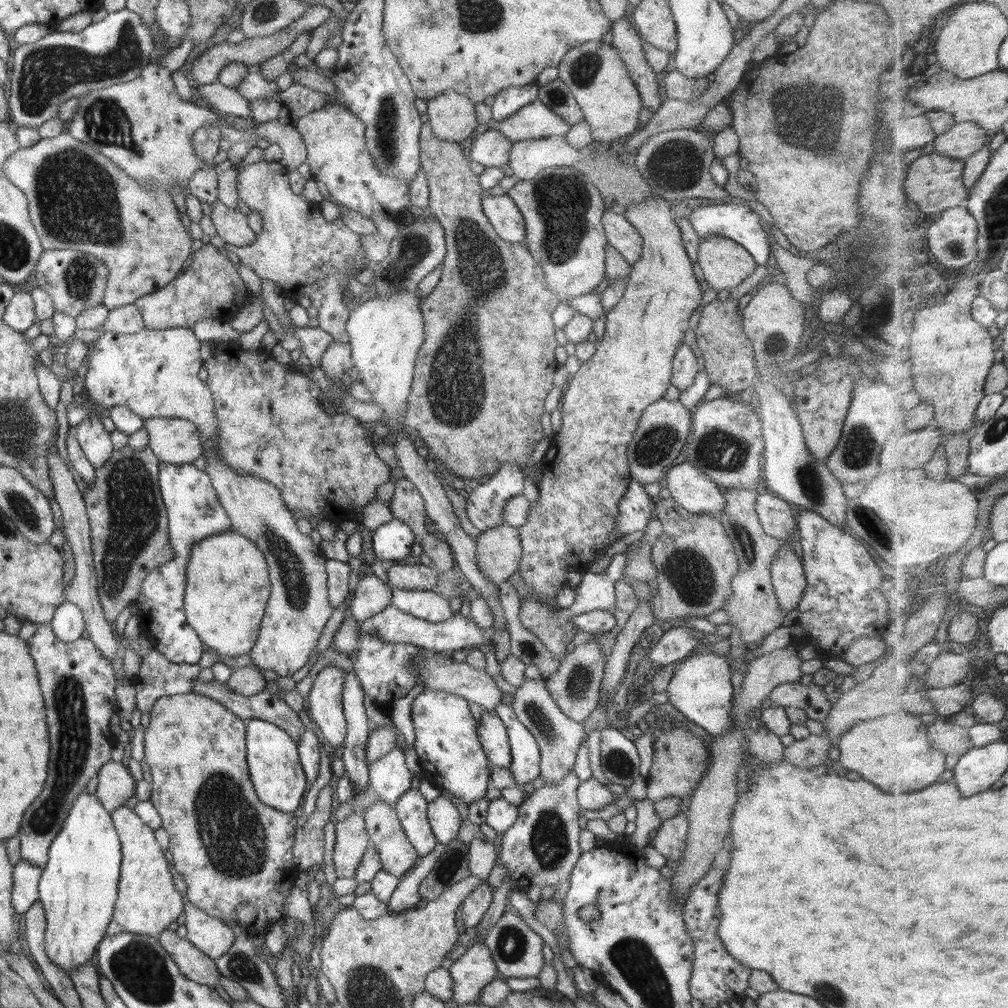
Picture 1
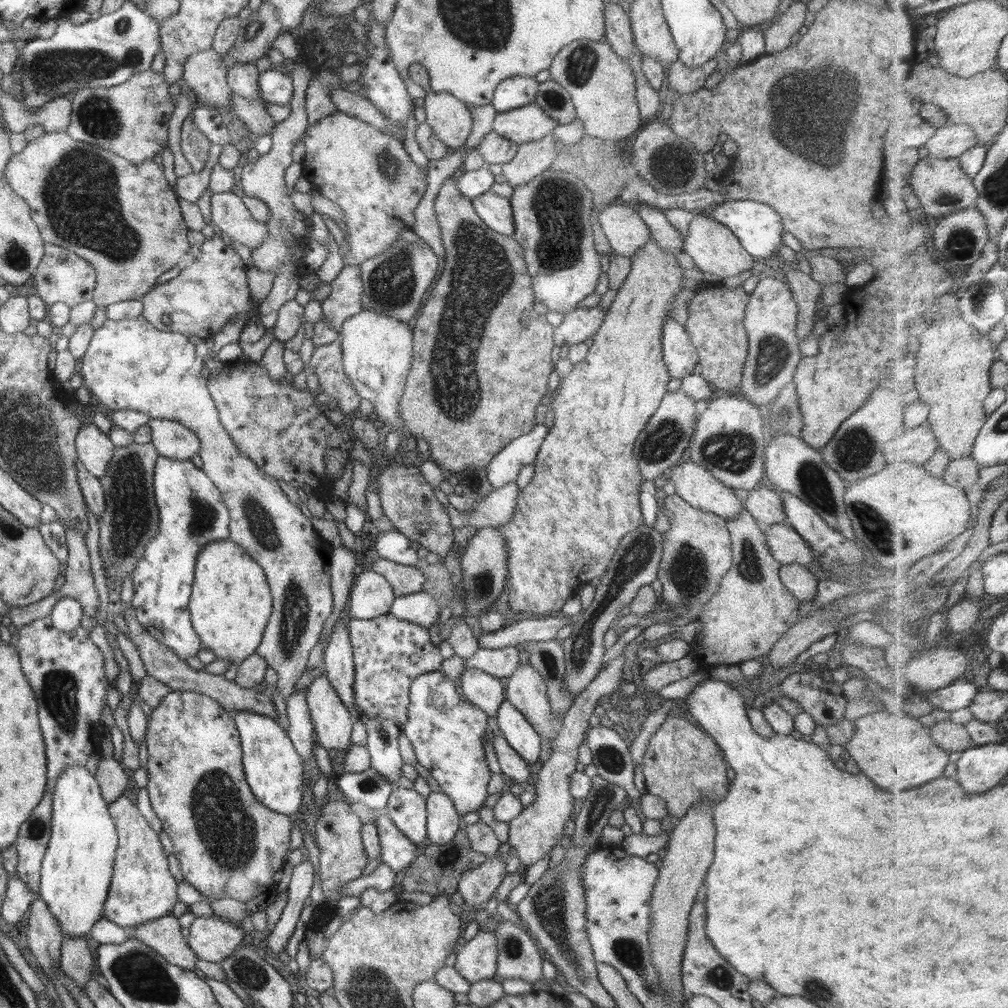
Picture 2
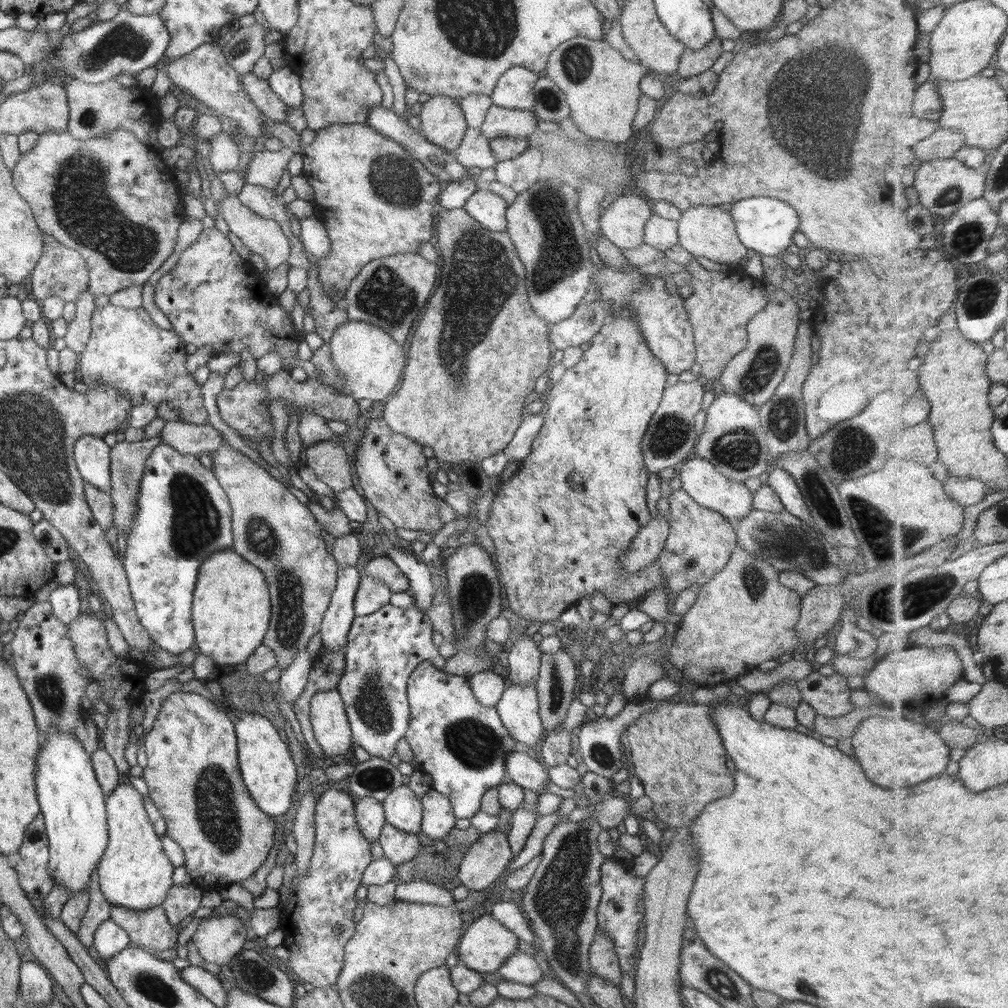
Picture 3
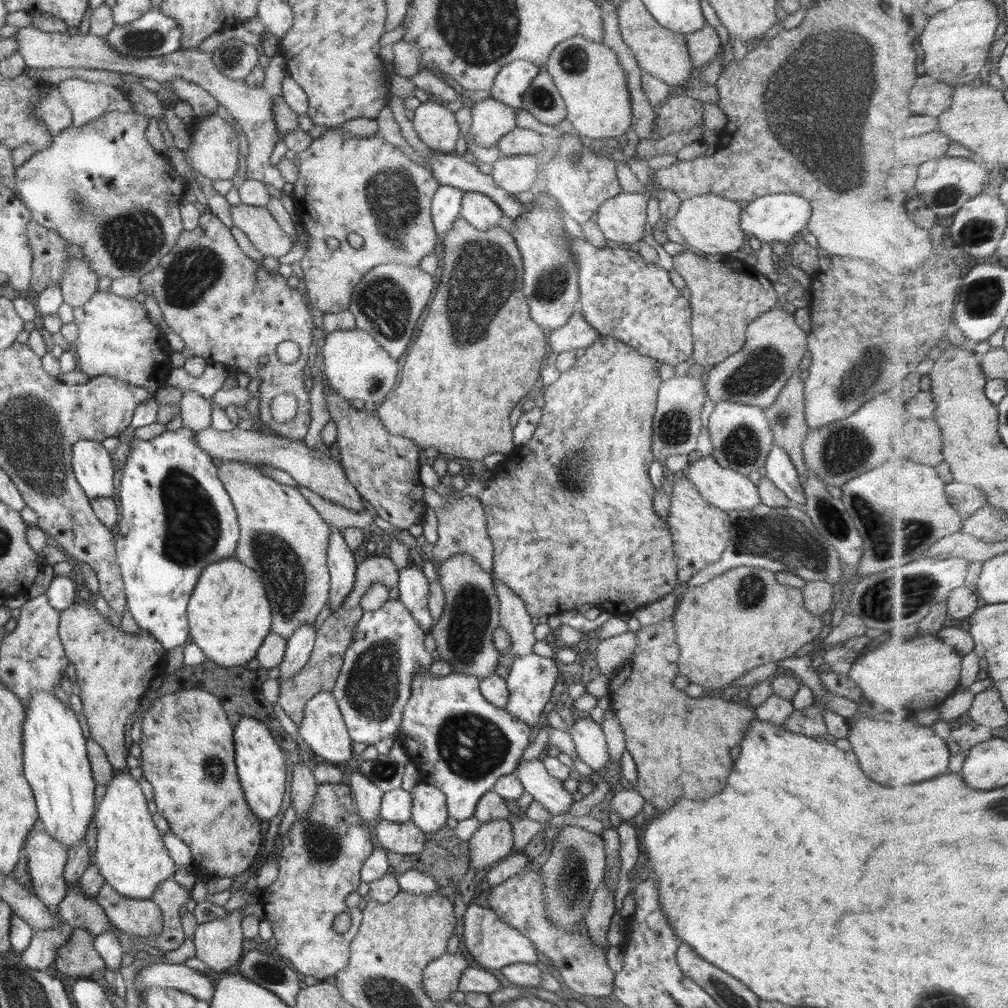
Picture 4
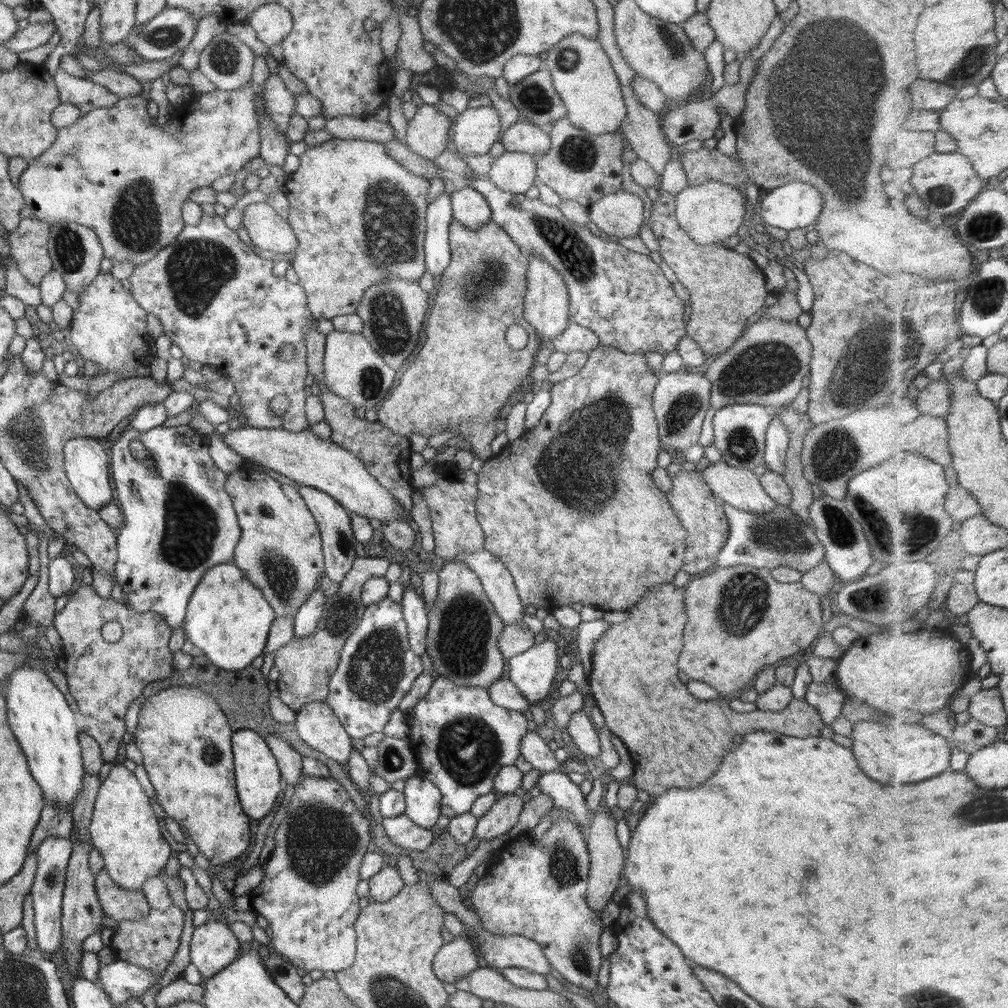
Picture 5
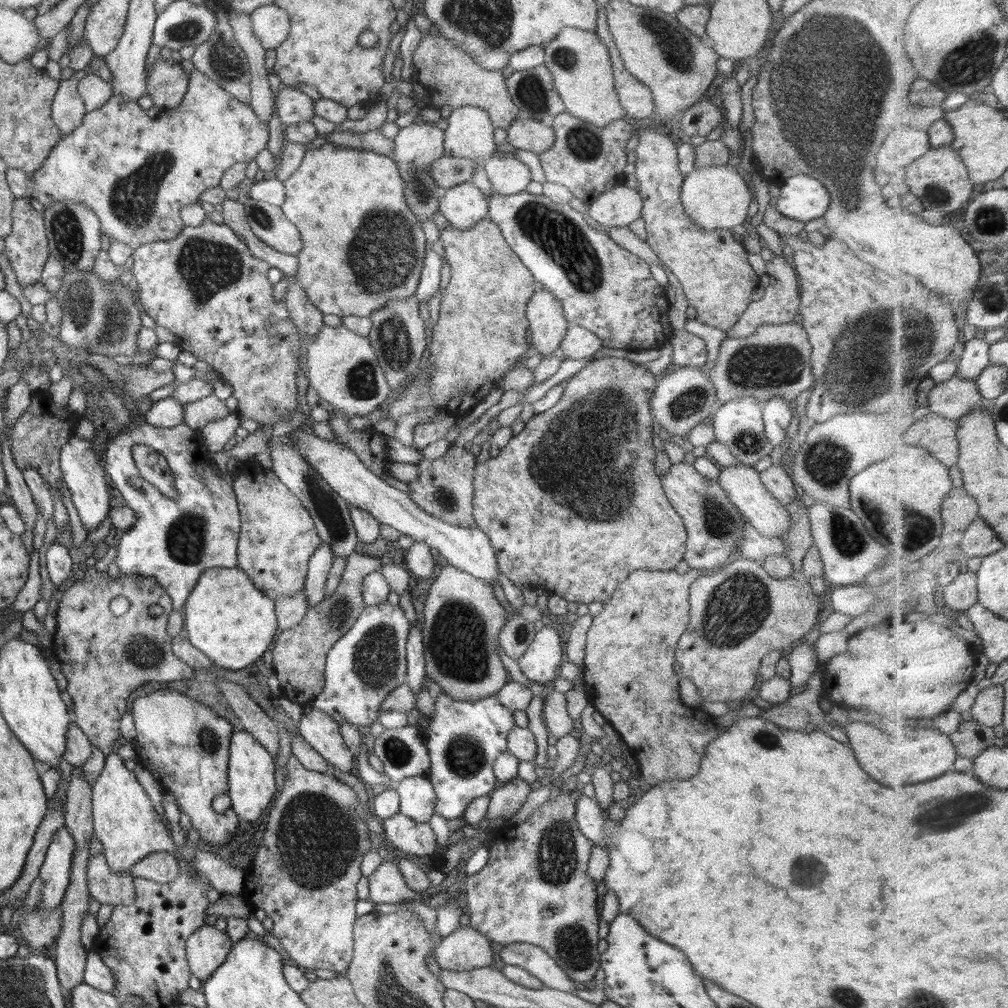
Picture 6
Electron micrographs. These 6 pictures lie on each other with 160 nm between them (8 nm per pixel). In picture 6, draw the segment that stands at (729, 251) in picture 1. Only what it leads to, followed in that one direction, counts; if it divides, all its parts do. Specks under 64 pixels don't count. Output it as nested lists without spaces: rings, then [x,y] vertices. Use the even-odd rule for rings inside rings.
[[[727,163],[722,166],[695,168],[683,180],[680,201],[684,213],[704,230],[732,229],[746,220],[752,194],[744,177]]]

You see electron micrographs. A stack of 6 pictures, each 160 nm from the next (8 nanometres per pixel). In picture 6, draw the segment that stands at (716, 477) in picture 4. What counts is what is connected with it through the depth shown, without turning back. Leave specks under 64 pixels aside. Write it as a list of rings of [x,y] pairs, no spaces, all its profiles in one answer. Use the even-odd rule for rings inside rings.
[[[742,464],[720,467],[717,482],[726,491],[730,502],[762,536],[782,538],[786,536],[790,528],[790,513],[766,490],[756,469]]]

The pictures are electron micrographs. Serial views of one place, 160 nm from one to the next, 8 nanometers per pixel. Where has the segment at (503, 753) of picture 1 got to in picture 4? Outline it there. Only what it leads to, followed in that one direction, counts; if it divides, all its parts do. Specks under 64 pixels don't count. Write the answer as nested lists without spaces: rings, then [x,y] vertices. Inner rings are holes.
[[[540,758],[521,760],[513,774],[518,777],[525,792],[549,810],[551,816],[569,812],[570,805],[575,801],[572,792],[564,788],[562,780],[554,778],[546,770]]]

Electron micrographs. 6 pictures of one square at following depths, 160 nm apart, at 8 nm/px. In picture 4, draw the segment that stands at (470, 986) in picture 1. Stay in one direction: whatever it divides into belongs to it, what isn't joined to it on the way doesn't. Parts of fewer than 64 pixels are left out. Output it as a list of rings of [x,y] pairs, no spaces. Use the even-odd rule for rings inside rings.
[[[476,903],[467,905],[464,916],[464,944],[470,956],[485,969],[502,967],[514,963],[535,964],[540,958],[540,953],[534,943],[512,928],[506,921],[500,920],[498,915],[490,908],[485,908]]]

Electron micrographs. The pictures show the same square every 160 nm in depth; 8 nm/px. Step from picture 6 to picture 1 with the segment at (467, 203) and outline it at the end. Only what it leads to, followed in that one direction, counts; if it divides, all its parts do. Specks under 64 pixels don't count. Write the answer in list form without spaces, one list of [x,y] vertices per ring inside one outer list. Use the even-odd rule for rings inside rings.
[[[486,193],[484,198],[482,198],[482,210],[500,238],[506,242],[525,242],[525,220],[522,218],[522,214],[520,214],[520,210],[518,210],[516,204],[514,204],[507,194],[493,196]]]

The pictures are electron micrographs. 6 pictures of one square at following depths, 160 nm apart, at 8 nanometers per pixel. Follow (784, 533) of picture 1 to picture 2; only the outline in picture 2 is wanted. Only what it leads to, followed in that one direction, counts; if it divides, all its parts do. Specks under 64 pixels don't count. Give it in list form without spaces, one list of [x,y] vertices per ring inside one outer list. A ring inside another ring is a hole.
[[[764,486],[750,490],[743,506],[753,518],[765,521],[768,525],[780,524],[787,518],[781,496]]]

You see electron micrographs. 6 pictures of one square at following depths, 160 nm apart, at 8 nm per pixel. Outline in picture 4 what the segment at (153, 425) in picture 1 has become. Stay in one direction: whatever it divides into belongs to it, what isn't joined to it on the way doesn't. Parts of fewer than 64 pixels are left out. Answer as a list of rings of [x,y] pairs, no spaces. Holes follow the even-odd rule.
[[[211,426],[202,430],[194,431],[195,442],[213,458],[221,459],[224,462],[244,461],[251,464],[266,464],[274,468],[279,468],[288,472],[298,484],[306,486],[316,494],[331,500],[348,510],[358,512],[363,511],[364,500],[357,488],[347,479],[345,470],[332,459],[330,452],[317,452],[313,448],[308,448],[307,444],[301,440],[292,440],[281,435],[272,435],[265,429],[255,427],[252,431],[235,427],[231,431],[217,431]]]

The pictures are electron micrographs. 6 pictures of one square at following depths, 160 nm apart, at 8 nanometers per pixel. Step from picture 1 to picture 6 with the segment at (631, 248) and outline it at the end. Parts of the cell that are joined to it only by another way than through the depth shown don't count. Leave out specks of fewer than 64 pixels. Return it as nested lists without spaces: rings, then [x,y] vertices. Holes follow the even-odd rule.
[[[613,186],[589,202],[588,215],[602,226],[627,227],[641,218],[643,201],[637,189]]]

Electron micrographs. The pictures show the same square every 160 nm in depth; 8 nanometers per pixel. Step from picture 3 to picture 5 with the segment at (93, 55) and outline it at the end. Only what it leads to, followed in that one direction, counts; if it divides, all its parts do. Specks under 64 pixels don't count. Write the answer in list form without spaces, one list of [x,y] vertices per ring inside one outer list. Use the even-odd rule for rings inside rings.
[[[167,6],[139,29],[133,27],[124,43],[131,50],[135,50],[140,56],[143,56],[145,60],[170,58],[180,48],[187,48],[196,34],[197,25],[198,20],[183,8],[170,8]]]

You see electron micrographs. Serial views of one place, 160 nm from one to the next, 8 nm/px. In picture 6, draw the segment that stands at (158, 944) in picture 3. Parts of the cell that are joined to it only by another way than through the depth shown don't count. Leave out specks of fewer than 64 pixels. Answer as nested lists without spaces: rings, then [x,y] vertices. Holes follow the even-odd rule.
[[[103,852],[89,857],[87,879],[89,894],[100,904],[130,906],[135,901],[133,876],[112,872]]]

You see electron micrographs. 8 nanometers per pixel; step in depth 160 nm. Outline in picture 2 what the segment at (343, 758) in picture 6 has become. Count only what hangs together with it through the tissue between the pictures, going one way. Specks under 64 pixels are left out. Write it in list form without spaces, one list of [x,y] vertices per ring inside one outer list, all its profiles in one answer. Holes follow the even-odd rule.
[[[325,674],[308,686],[306,701],[317,742],[332,752],[349,748],[355,719],[340,701]]]

